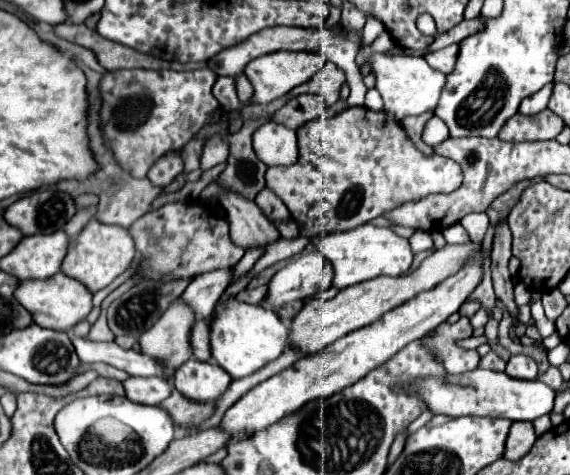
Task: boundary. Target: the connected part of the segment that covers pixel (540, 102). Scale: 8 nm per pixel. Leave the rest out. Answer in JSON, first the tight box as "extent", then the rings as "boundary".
{"extent":[520,87,552,115],"boundary":[[[544,87],[536,95],[530,95],[528,99],[524,99],[524,103],[520,103],[520,111],[524,115],[536,115],[536,113],[544,111],[548,107],[550,95],[552,95],[552,87]]]}

